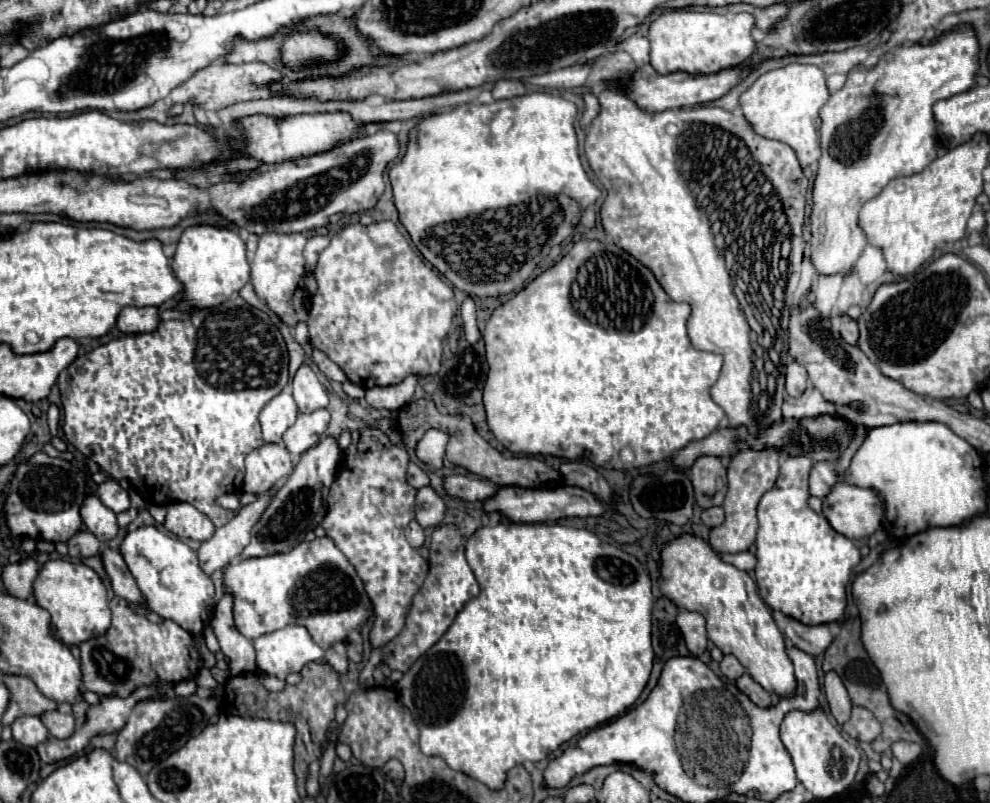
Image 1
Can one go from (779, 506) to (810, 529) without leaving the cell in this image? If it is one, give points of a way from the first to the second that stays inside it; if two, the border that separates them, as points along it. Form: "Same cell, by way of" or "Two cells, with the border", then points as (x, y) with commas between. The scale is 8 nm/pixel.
Same cell, by way of (798, 522)

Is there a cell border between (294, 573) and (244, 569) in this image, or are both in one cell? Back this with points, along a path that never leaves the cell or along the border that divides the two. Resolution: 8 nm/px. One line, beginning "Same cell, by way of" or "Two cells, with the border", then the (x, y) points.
Same cell, by way of (260, 578)

